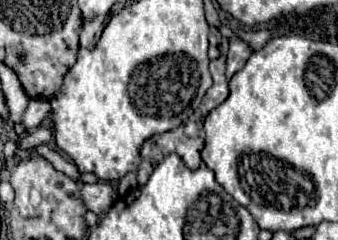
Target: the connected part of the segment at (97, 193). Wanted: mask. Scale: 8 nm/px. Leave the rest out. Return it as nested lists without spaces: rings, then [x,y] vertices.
[[[107,182],[83,184],[79,196],[81,196],[85,208],[95,212],[97,216],[101,216],[105,210],[109,210],[115,204],[115,200],[117,200],[117,192]]]

